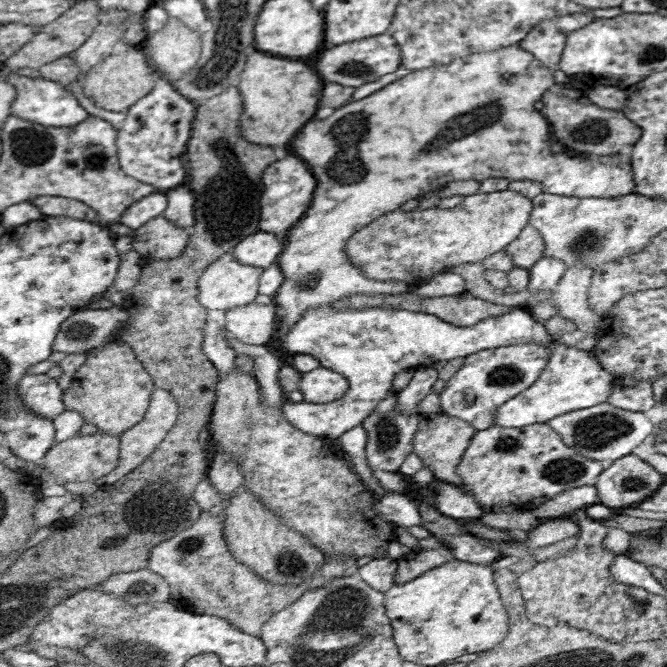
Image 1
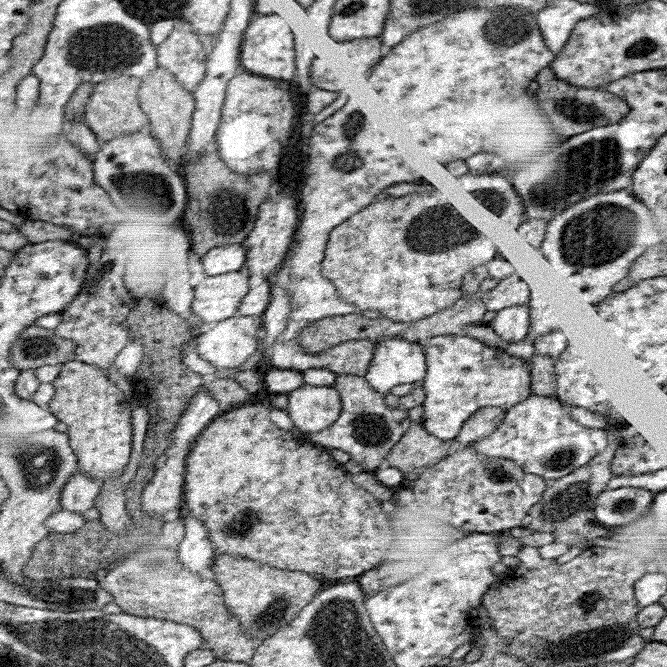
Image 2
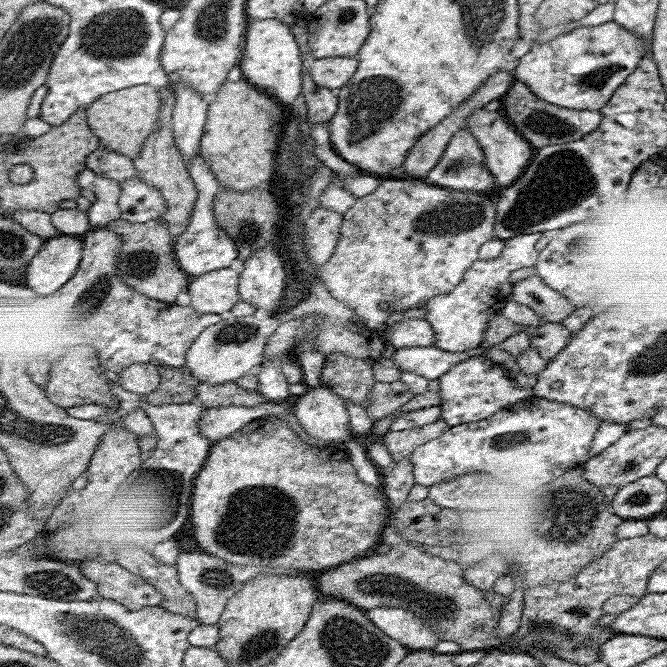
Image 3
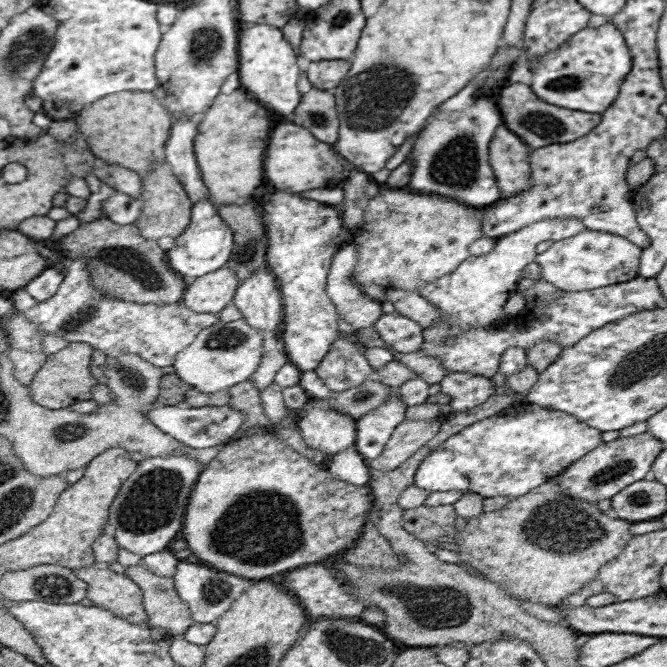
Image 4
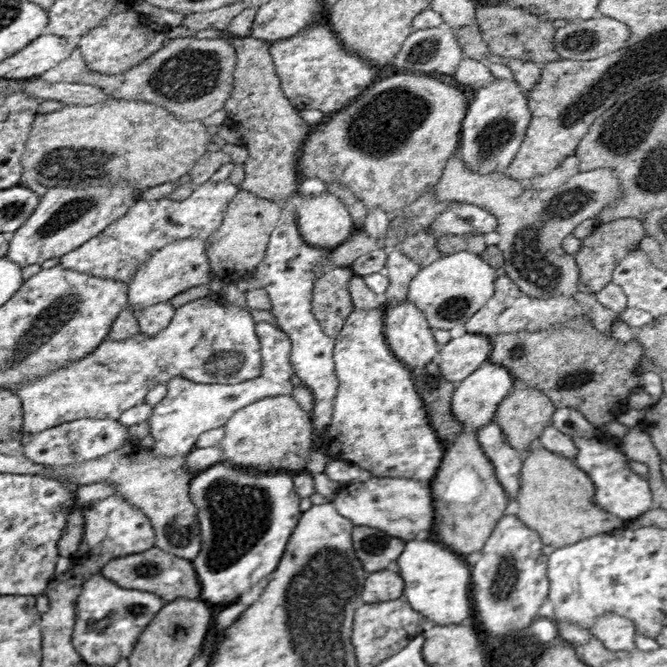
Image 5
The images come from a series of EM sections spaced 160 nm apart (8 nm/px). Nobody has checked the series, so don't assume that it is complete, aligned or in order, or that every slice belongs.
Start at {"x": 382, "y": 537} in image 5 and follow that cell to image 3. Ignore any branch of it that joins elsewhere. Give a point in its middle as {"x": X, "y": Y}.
{"x": 322, "y": 104}

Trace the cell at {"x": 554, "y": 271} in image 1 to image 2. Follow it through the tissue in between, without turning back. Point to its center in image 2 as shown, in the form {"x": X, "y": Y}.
{"x": 513, "y": 323}

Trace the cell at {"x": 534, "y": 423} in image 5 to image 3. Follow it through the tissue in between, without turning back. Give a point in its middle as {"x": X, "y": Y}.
{"x": 162, "y": 165}

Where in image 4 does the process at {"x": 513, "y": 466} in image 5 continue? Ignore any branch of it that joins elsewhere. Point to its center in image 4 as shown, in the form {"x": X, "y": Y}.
{"x": 180, "y": 153}

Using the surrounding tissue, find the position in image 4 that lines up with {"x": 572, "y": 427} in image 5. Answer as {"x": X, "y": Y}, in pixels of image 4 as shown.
{"x": 110, "y": 209}

